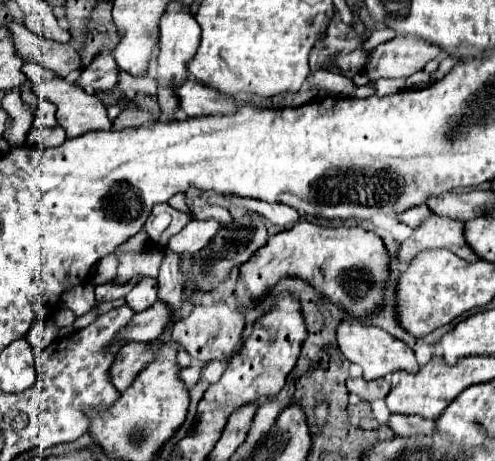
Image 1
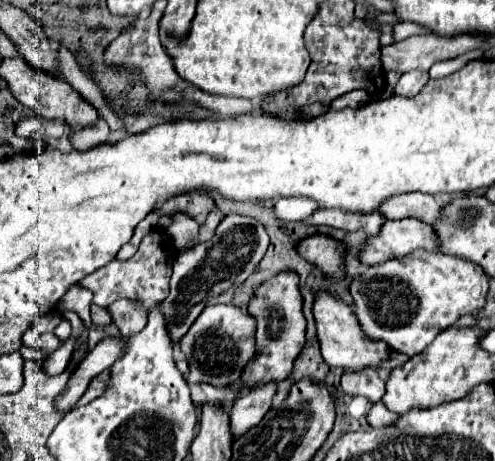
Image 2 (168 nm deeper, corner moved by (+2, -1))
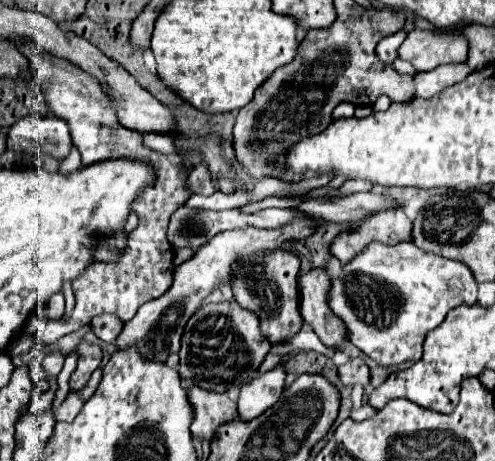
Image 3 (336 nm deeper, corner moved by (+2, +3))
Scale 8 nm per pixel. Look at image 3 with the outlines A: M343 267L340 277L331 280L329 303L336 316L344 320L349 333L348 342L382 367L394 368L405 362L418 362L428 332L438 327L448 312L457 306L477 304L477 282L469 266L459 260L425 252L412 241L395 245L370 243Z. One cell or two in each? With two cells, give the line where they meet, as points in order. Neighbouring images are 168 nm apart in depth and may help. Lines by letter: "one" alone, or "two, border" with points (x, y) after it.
A: one

